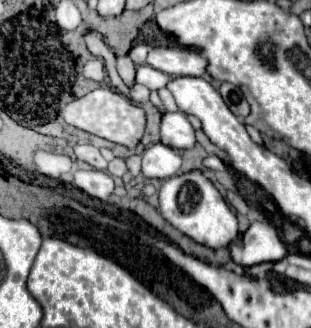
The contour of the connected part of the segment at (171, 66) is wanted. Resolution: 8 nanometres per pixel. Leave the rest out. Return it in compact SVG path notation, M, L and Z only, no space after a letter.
M158 46L150 48L146 64L168 74L168 76L204 76L206 74L206 60L190 50Z

